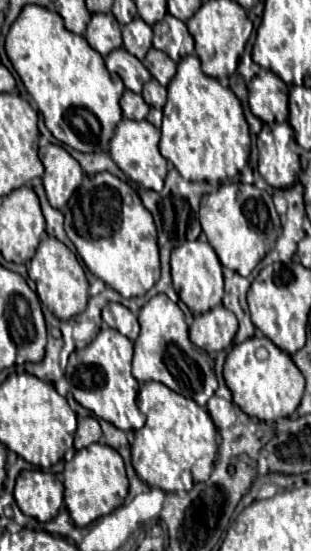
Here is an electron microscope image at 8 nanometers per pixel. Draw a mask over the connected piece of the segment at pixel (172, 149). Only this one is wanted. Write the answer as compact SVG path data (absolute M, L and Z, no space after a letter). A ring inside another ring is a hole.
M187 55L177 65L177 75L167 87L169 97L163 107L160 127L161 155L175 165L187 181L209 181L221 183L235 177L249 159L251 139L249 127L243 117L239 99L231 89L221 87L217 79L207 77L201 71L201 61L197 55Z

